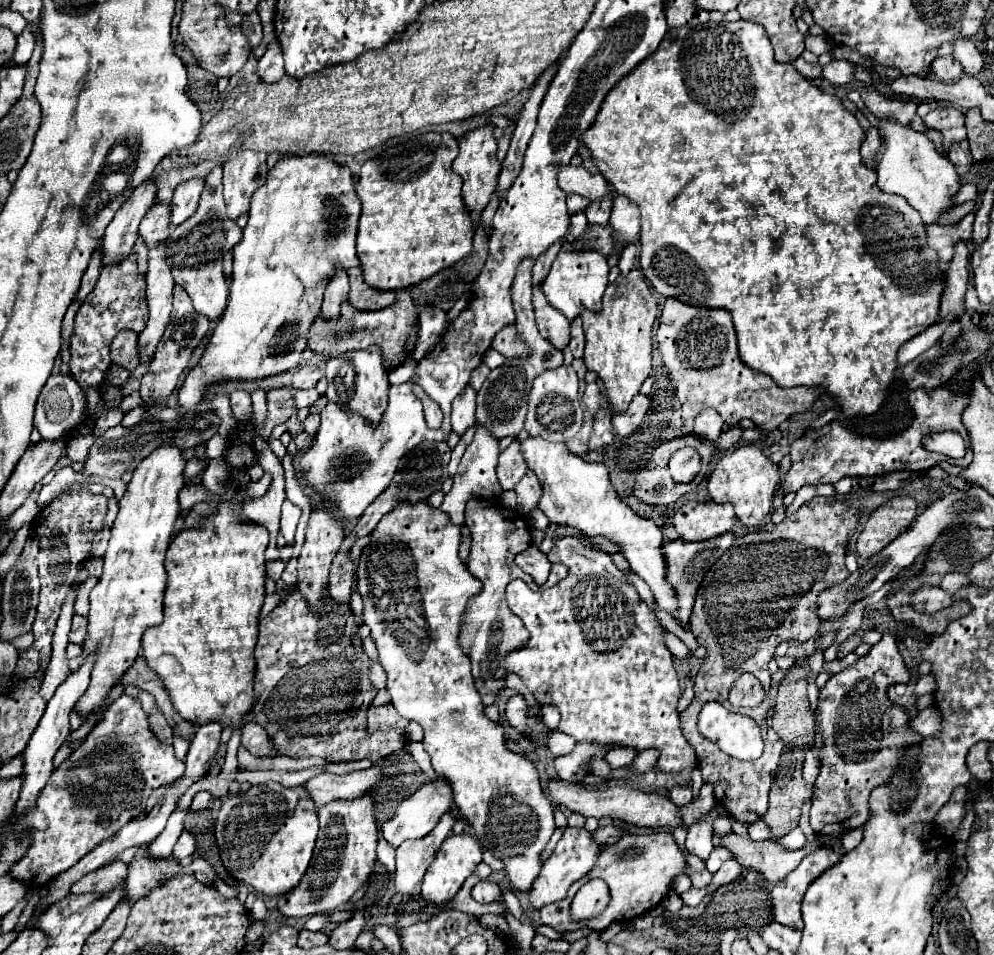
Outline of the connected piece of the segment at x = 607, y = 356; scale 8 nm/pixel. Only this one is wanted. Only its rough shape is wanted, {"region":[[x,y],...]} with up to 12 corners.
{"region":[[639,268],[583,308],[585,366],[625,410],[651,374],[657,300]]}

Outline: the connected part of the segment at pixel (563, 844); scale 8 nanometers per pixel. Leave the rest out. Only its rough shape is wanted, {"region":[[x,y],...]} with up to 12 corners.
{"region":[[565,828],[531,888],[543,908],[567,894],[597,862],[601,844]]}

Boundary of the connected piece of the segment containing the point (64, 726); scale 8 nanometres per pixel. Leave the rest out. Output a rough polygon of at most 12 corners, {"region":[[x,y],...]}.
{"region":[[97,652],[59,684],[23,756],[15,814],[35,804],[53,756],[71,734],[69,712],[89,686]]}

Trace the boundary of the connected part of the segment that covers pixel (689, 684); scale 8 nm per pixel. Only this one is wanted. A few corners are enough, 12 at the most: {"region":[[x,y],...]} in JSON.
{"region":[[685,678],[685,689],[678,702],[681,713],[694,696],[693,680]]}

